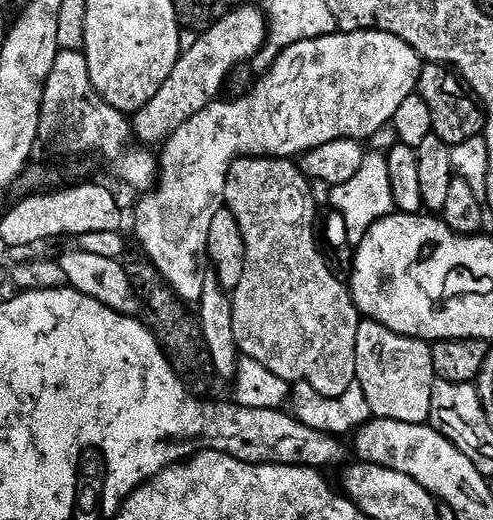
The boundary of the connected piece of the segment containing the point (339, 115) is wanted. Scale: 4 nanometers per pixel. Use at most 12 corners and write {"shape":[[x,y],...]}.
{"shape":[[382,29],[288,46],[161,146],[142,229],[199,272],[239,157],[361,142],[423,58]]}

